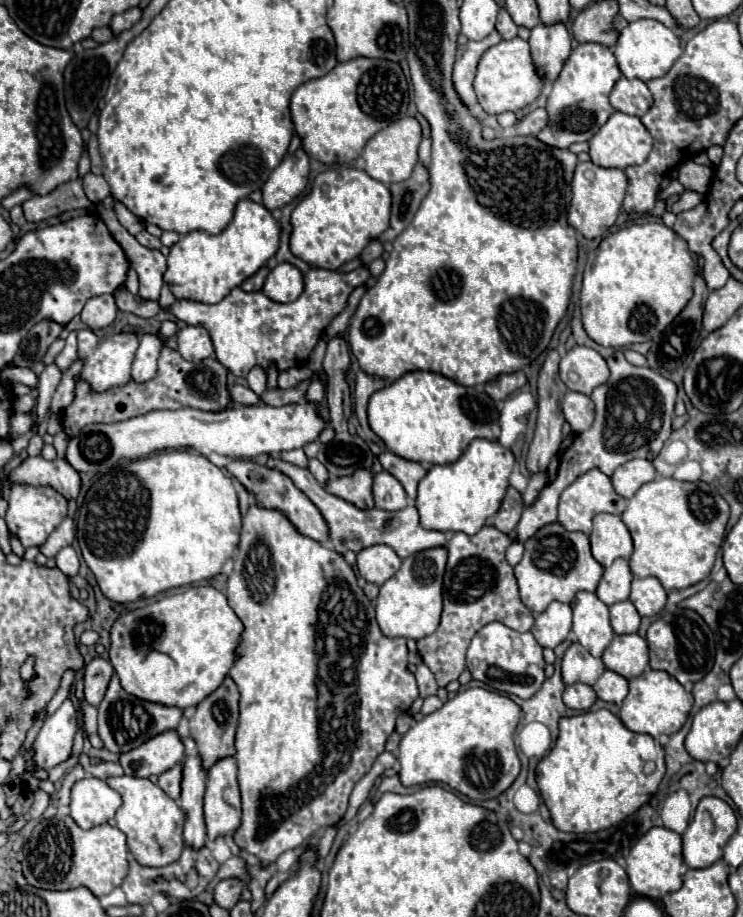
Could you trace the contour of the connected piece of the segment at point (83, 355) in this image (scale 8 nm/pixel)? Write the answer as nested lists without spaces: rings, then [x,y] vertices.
[[[84,329],[78,331],[78,357],[84,361],[84,369],[80,373],[94,391],[106,391],[114,385],[124,385],[130,379],[130,367],[138,349],[138,335],[136,333],[118,333],[104,341],[98,341],[94,331]]]

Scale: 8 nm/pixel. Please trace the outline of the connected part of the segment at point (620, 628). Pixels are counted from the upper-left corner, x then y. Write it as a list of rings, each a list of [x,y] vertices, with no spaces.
[[[630,601],[614,603],[610,605],[610,623],[614,633],[618,635],[636,633],[640,627],[640,615],[636,613],[636,607]]]

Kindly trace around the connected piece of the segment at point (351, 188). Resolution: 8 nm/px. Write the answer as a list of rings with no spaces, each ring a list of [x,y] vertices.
[[[348,167],[328,169],[314,179],[312,189],[292,211],[290,251],[312,267],[340,269],[388,227],[390,203],[388,187],[364,171]]]

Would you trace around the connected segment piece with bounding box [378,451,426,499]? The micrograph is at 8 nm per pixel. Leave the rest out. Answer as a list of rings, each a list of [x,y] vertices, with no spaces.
[[[382,451],[378,455],[378,461],[388,473],[392,473],[402,483],[408,497],[414,499],[416,497],[416,485],[426,475],[426,469],[422,469],[420,463],[406,461],[406,459],[402,459],[402,457],[398,457],[398,455],[390,453],[390,451]]]

